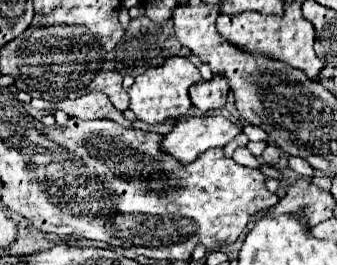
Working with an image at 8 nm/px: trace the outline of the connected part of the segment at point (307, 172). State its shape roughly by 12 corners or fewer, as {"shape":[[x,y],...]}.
{"shape":[[290,158],[292,170],[304,178],[314,176],[314,168],[304,158]]}

